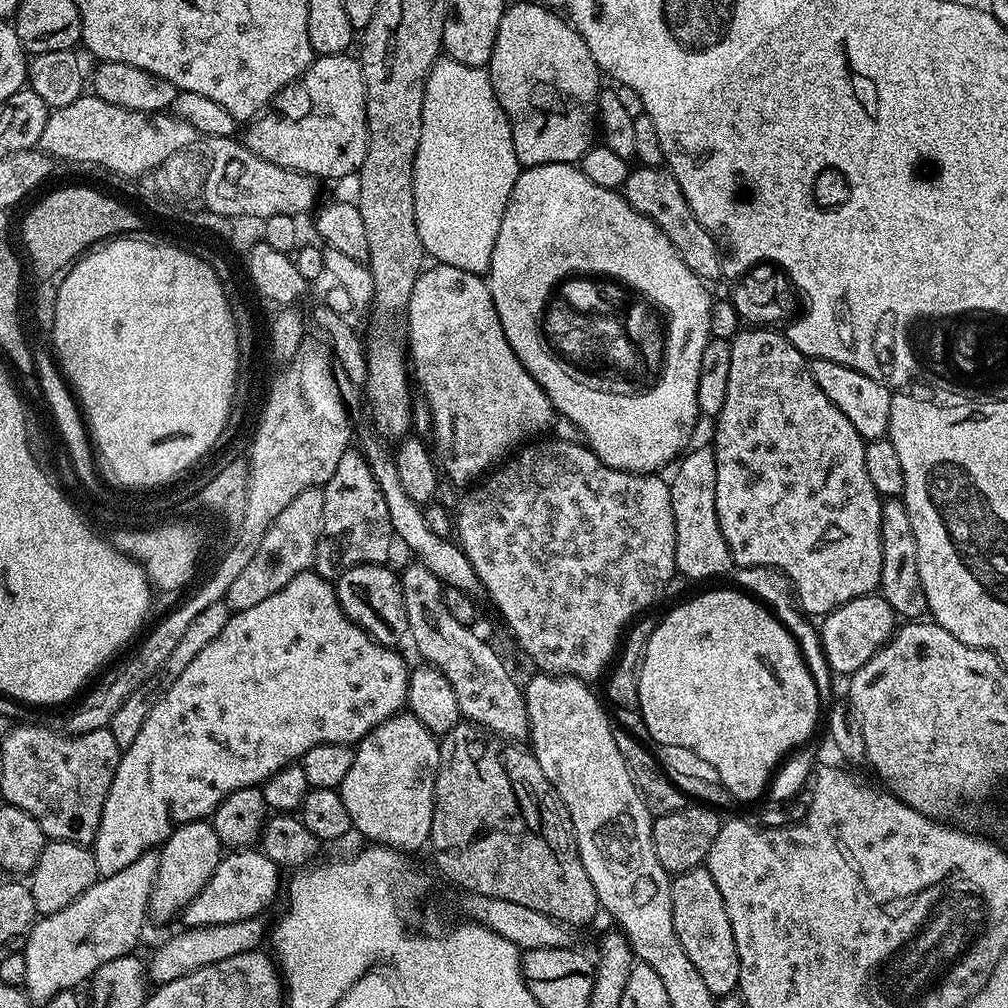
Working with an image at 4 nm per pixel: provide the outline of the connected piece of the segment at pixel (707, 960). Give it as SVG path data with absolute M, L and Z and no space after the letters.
M701 866L673 875L671 881L674 934L678 934L682 950L686 950L686 958L694 962L702 983L712 996L723 998L733 995L740 986L738 950L734 946L730 918L726 918L726 902L722 902L722 894L718 894L714 878L710 878L707 867Z

